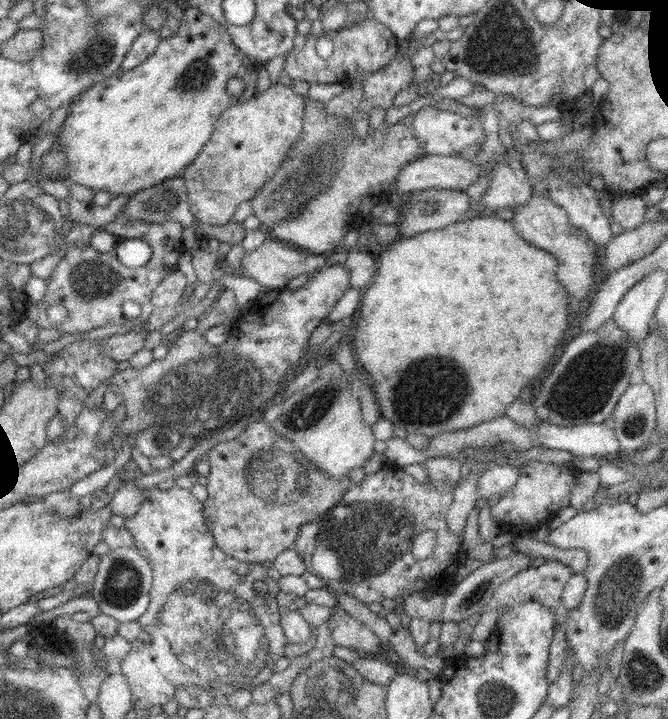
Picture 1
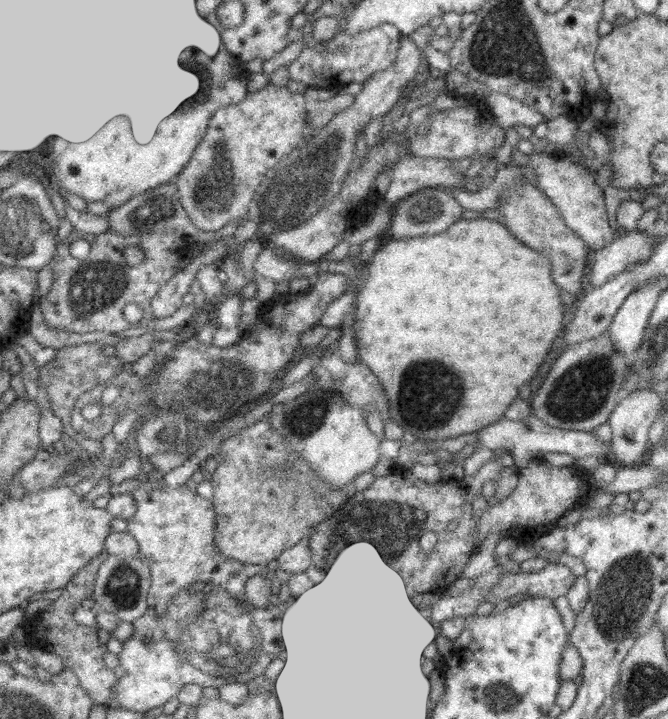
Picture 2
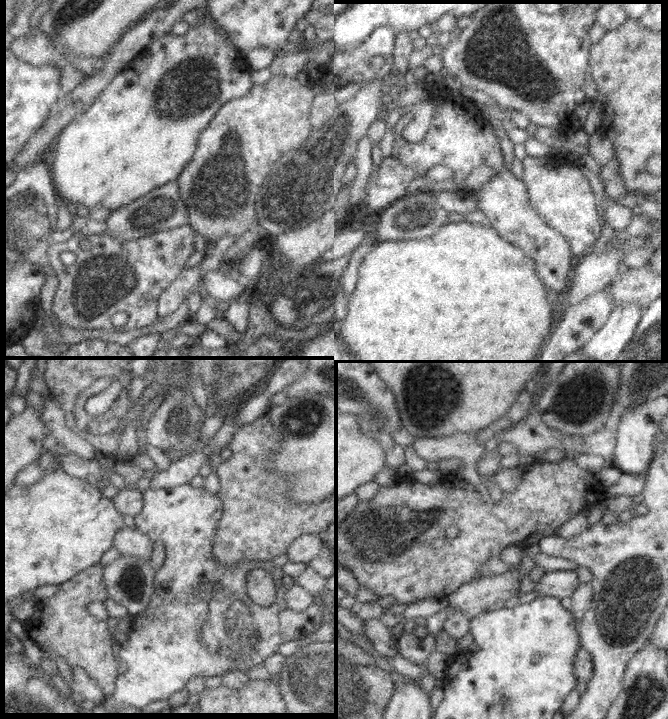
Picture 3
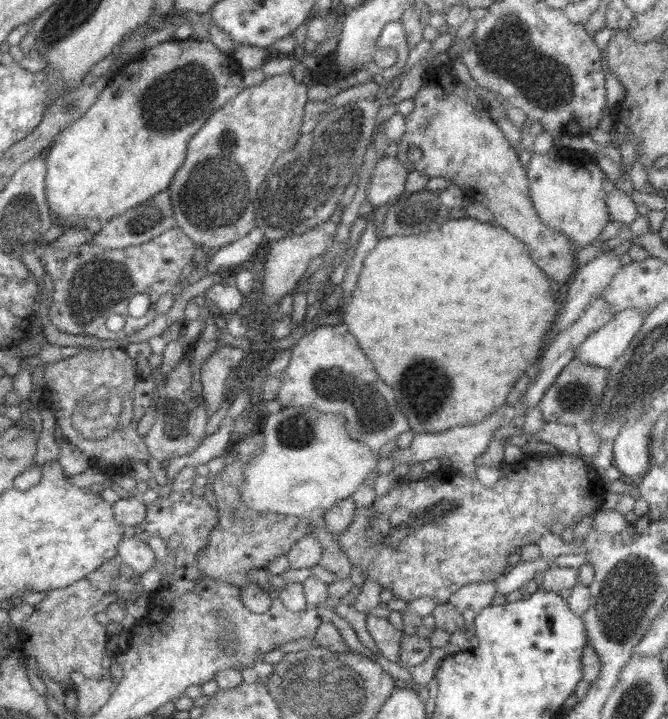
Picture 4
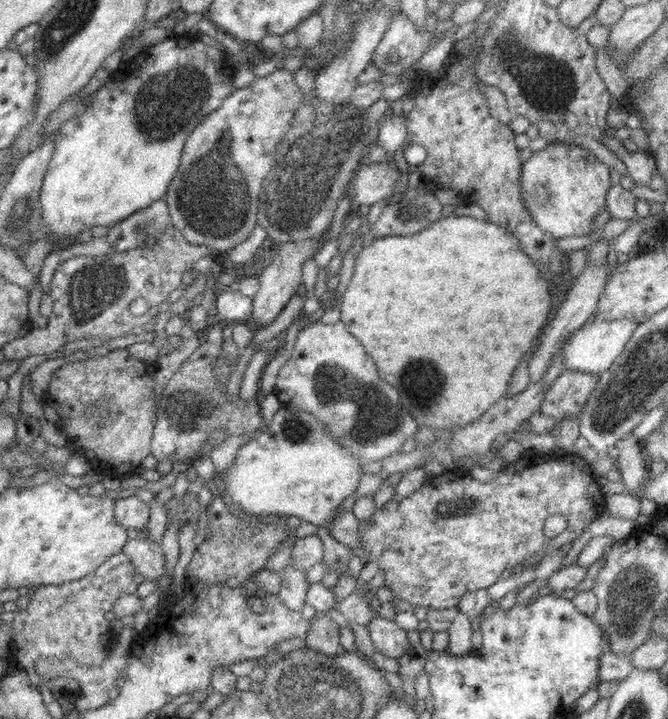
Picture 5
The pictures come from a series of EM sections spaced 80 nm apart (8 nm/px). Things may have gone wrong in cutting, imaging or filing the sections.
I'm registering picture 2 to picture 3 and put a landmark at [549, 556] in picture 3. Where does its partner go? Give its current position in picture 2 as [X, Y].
[546, 553]

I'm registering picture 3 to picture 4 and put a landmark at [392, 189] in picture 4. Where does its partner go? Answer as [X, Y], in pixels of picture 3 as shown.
[384, 193]

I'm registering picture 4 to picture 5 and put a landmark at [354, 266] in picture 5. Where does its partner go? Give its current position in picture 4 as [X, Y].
[355, 267]

